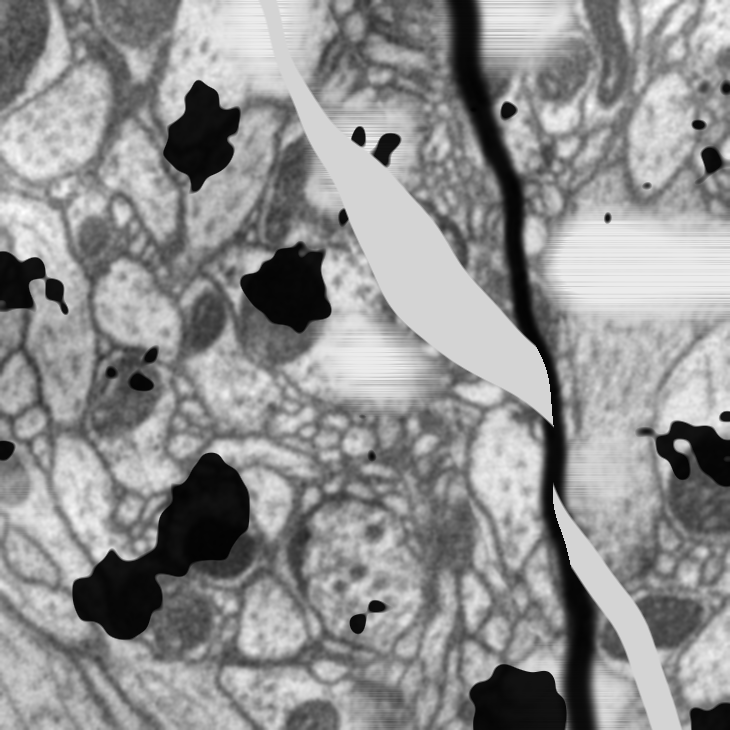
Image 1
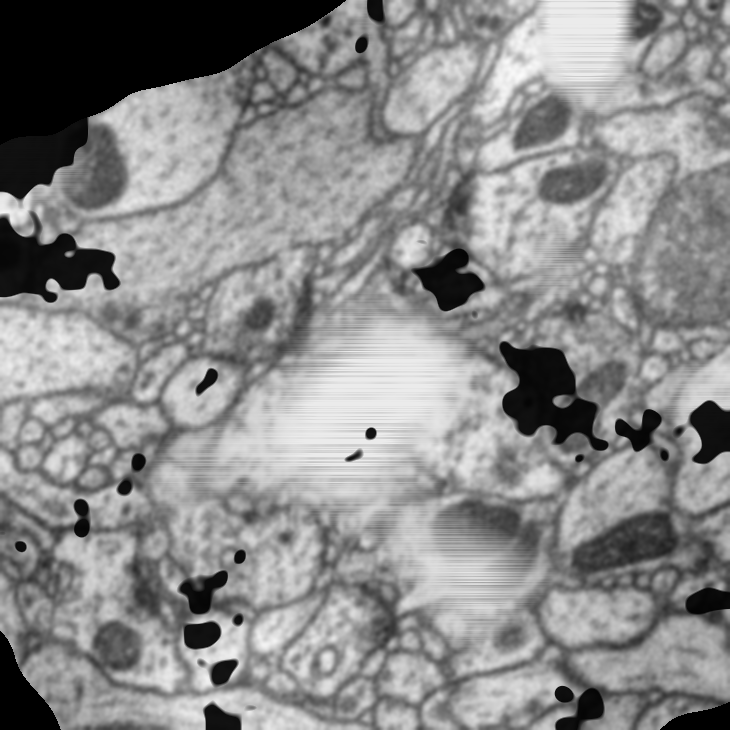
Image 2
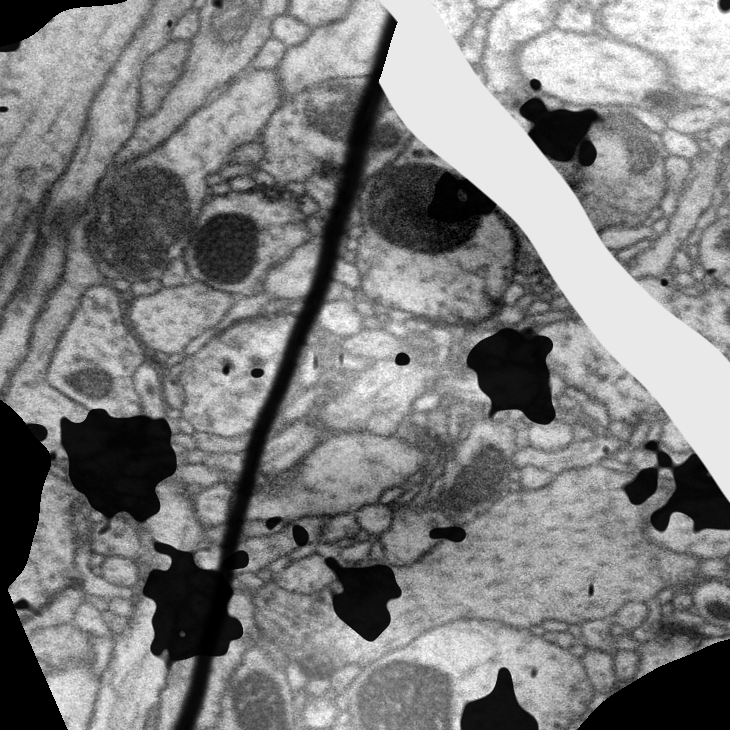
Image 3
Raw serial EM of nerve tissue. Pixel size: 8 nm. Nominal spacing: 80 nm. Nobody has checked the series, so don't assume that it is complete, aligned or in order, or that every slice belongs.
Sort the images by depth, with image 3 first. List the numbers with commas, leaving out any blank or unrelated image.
3, 1, 2

